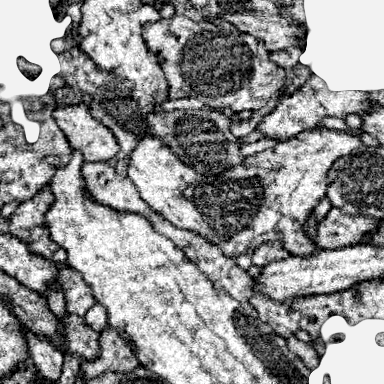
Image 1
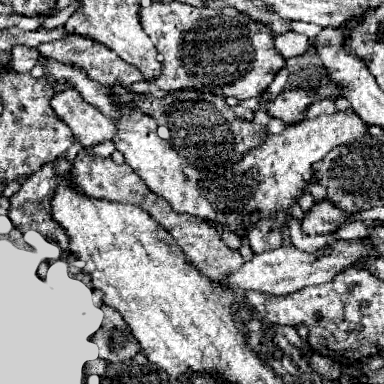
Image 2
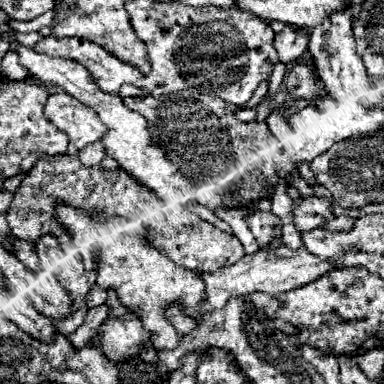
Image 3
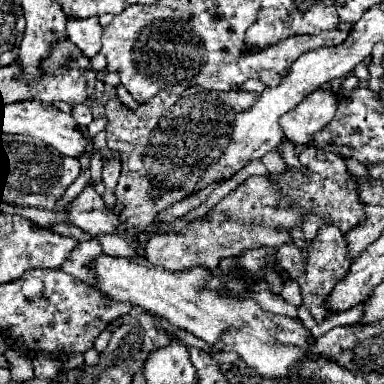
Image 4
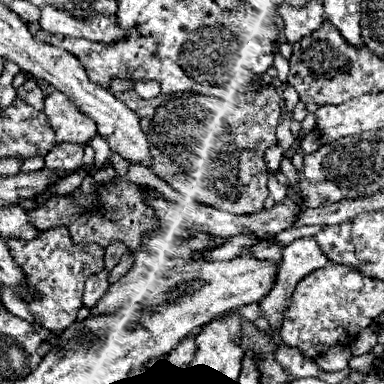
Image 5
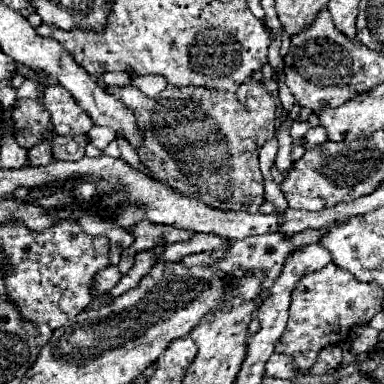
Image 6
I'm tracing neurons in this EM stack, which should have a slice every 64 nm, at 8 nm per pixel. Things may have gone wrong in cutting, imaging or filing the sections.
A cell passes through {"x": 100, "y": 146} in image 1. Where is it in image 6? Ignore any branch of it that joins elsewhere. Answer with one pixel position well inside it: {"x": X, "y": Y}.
{"x": 68, "y": 119}

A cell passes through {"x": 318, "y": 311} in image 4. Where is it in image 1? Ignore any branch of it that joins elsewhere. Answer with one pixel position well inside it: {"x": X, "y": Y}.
{"x": 79, "y": 297}

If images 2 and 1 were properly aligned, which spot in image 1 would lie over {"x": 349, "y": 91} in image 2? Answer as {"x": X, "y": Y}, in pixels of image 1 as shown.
{"x": 349, "y": 101}

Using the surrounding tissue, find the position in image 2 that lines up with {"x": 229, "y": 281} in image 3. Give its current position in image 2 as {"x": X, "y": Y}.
{"x": 224, "y": 284}

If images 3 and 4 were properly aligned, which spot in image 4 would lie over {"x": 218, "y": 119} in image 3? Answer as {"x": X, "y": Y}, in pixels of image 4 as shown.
{"x": 160, "y": 116}

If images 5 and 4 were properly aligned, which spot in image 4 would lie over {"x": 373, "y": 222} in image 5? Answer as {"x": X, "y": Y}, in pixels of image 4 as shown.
{"x": 12, "y": 226}

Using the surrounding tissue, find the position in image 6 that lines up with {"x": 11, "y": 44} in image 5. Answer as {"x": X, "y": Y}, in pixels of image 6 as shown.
{"x": 13, "y": 40}

